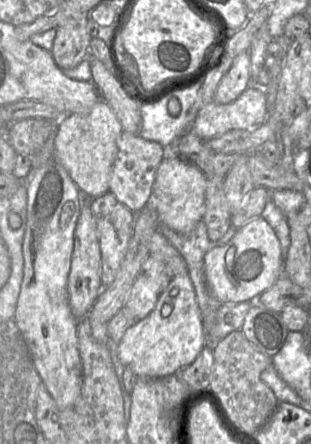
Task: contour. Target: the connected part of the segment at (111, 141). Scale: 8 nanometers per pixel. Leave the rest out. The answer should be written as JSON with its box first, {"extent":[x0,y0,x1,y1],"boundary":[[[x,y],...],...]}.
{"extent":[52,101,123,198],"boundary":[[[104,101],[98,102],[85,114],[63,114],[52,136],[54,157],[66,168],[76,186],[83,193],[93,198],[103,196],[109,192],[111,171],[117,155],[117,140],[123,132],[120,121]]]}

